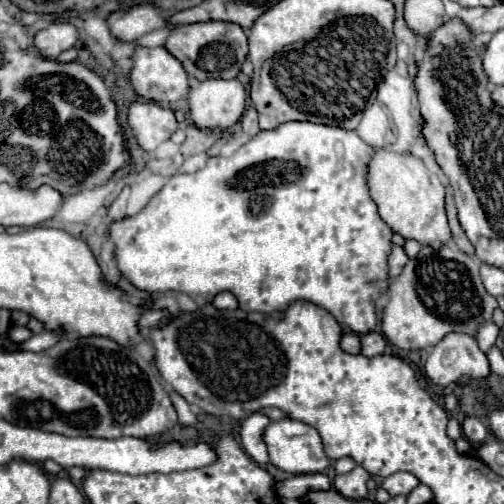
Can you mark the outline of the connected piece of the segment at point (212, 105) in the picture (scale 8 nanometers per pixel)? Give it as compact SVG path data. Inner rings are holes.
M204 80L188 92L192 122L198 128L230 128L246 108L246 90L234 80Z

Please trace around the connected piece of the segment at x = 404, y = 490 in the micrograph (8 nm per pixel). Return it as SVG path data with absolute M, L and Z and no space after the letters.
M394 472L382 482L382 488L390 492L390 496L398 494L410 494L418 486L418 478L410 472Z

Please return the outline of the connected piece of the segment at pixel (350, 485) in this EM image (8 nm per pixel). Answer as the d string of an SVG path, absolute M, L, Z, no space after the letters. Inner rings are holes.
M356 466L352 472L348 474L338 474L332 482L332 486L346 498L366 498L368 488L366 488L366 480L368 480L368 472L362 466Z

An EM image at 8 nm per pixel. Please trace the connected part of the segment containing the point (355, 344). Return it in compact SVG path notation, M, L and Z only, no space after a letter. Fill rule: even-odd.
M346 332L342 336L342 340L340 340L340 346L348 354L358 354L360 352L360 336L358 334L352 334L352 332Z

